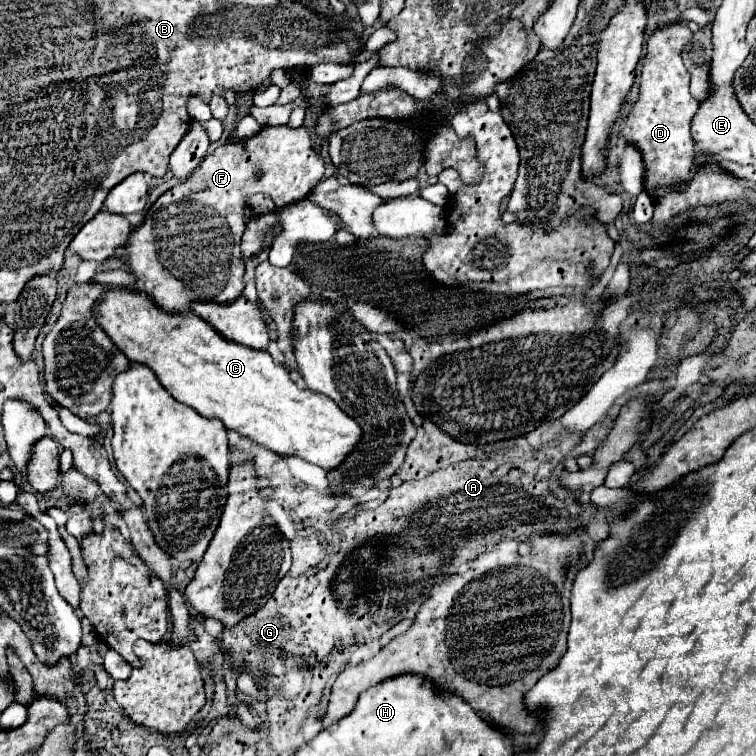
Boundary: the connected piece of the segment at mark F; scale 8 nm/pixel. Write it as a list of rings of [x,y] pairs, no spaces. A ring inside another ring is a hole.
[[[287,125],[263,127],[257,135],[243,141],[227,141],[217,147],[211,155],[207,155],[201,167],[183,183],[183,187],[175,185],[167,193],[163,193],[145,213],[141,225],[131,229],[127,243],[123,249],[127,251],[119,259],[129,265],[135,275],[135,285],[139,291],[145,291],[149,297],[159,303],[165,311],[189,311],[191,301],[215,301],[215,303],[231,303],[243,291],[243,273],[245,265],[241,259],[239,243],[245,231],[245,209],[247,197],[255,193],[265,193],[273,199],[273,203],[281,209],[291,203],[297,203],[309,195],[309,191],[323,179],[325,167],[323,157],[315,151],[311,133],[305,125],[293,129]],[[255,169],[263,171],[261,181],[253,177]]]

